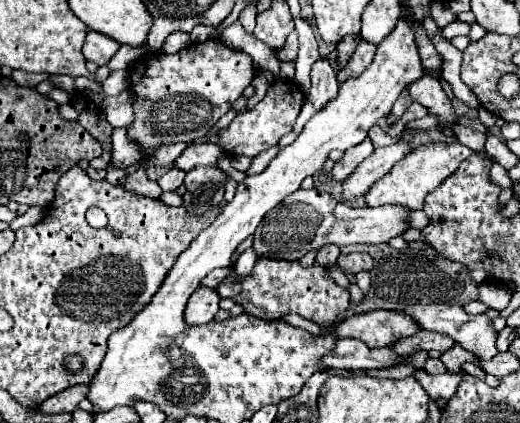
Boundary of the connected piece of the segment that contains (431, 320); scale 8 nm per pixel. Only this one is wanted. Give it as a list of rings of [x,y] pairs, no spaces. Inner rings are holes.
[[[414,303],[414,305],[406,305],[404,309],[400,309],[400,313],[412,317],[420,329],[428,329],[428,331],[438,331],[444,335],[450,335],[454,341],[458,341],[466,351],[474,353],[476,357],[482,359],[490,359],[494,357],[496,351],[496,331],[490,325],[490,319],[486,315],[466,315],[466,311],[458,305],[446,305],[446,303]],[[494,331],[494,333],[492,333]]]

